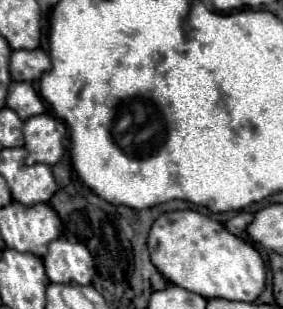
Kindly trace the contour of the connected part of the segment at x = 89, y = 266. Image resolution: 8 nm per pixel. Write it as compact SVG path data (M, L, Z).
M55 239L47 257L43 257L45 271L51 283L89 285L93 279L93 257L83 243Z

